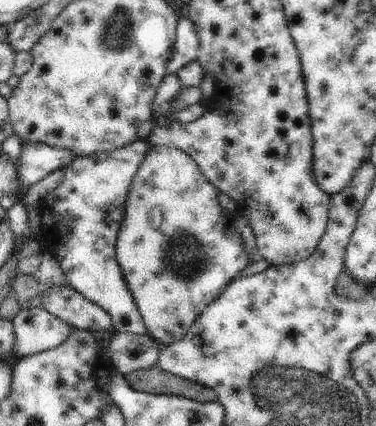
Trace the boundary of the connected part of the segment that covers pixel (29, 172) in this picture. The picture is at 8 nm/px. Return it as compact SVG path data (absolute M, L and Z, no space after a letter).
M30 143L22 145L22 148L18 169L18 180L21 184L21 189L23 190L23 194L20 196L21 200L22 196L24 196L24 192L26 192L26 190L28 190L33 184L36 184L39 180L46 178L46 176L53 173L57 169L65 170L65 168L68 165L71 165L73 161L82 157L74 151L70 151L69 148L57 149L45 145L44 143Z

